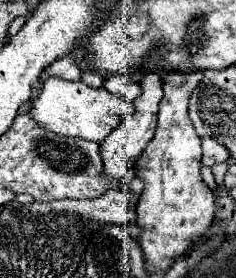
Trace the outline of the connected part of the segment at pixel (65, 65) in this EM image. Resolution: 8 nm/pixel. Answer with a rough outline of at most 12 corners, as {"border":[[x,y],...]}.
{"border":[[59,58],[47,66],[39,82],[49,76],[63,80],[79,80],[81,70],[75,60]]}

